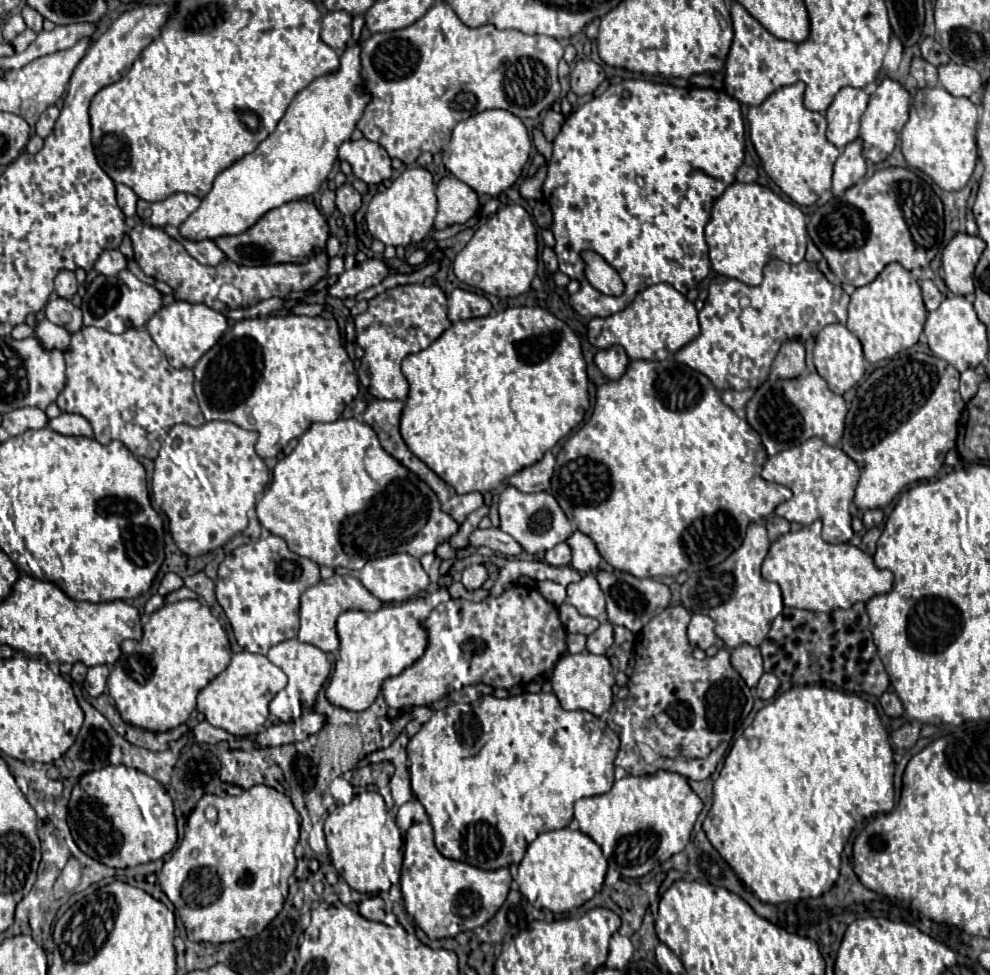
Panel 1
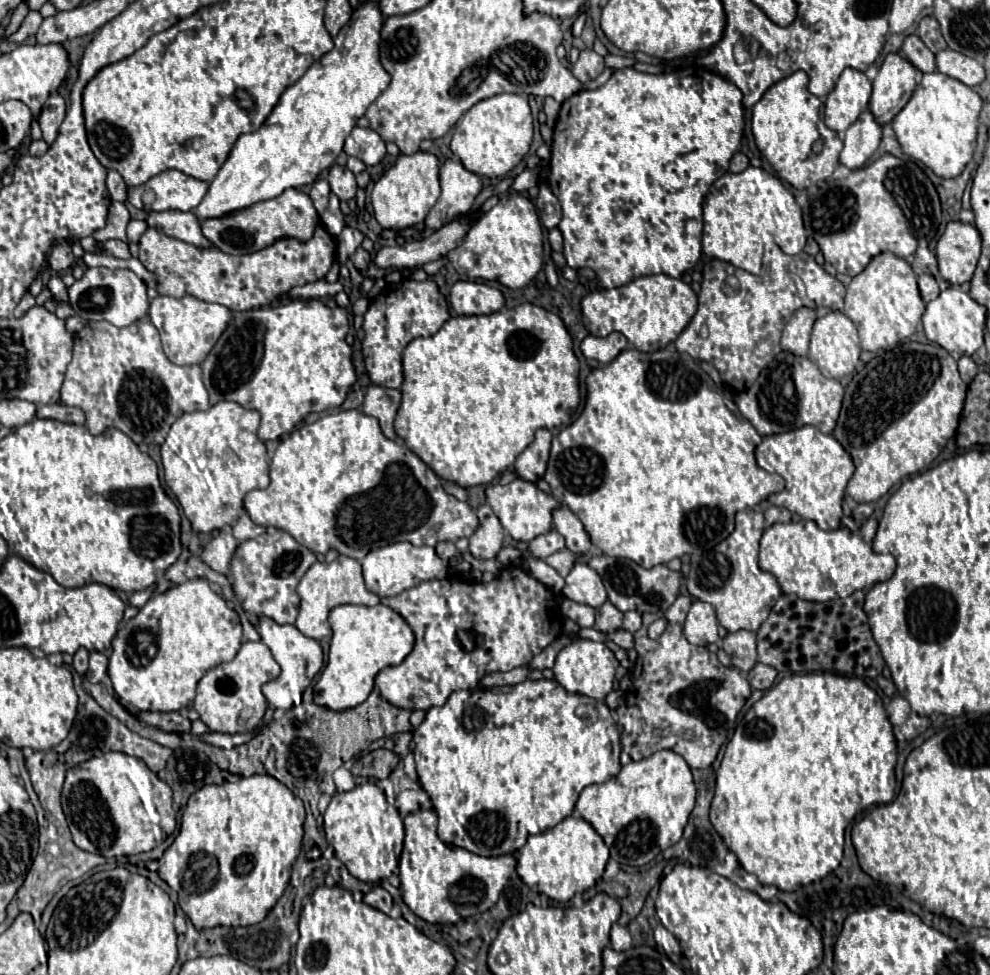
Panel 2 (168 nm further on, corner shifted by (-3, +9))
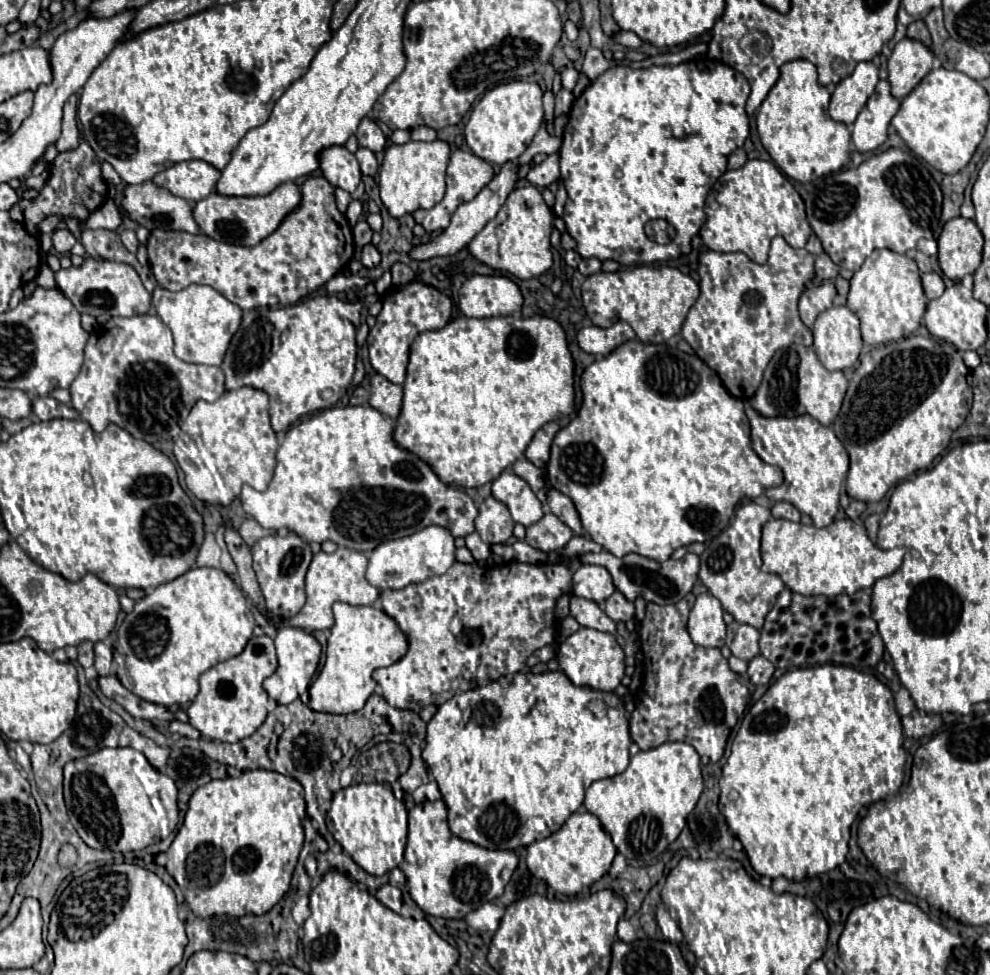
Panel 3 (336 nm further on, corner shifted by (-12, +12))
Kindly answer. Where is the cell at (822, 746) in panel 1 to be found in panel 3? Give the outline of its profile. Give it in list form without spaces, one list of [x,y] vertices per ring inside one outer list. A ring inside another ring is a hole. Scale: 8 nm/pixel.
[[[815,665],[810,667],[798,667],[786,671],[782,677],[778,677],[768,691],[756,701],[748,713],[744,715],[740,729],[732,741],[732,753],[722,767],[720,777],[720,811],[726,817],[726,823],[730,831],[742,841],[744,851],[754,867],[756,873],[766,875],[770,879],[786,877],[790,881],[802,881],[806,877],[814,877],[826,871],[832,871],[834,867],[842,865],[848,853],[848,839],[850,839],[850,827],[854,819],[858,817],[860,809],[882,799],[888,795],[896,795],[902,779],[904,779],[904,763],[906,763],[906,751],[904,751],[904,733],[900,715],[894,707],[892,691],[880,683],[874,675],[856,671],[846,665]]]

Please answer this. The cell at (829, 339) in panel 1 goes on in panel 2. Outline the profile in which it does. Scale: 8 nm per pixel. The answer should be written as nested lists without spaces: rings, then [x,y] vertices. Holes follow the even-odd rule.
[[[829,312],[827,316],[815,320],[811,346],[809,346],[809,360],[813,360],[825,376],[841,380],[843,376],[855,370],[855,366],[859,364],[859,356],[861,356],[861,344],[859,344],[857,326],[845,314]]]

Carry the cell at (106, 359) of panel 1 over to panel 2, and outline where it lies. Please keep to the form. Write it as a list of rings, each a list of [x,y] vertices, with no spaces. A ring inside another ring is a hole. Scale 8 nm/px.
[[[105,320],[89,322],[81,332],[77,332],[73,360],[67,366],[65,382],[61,388],[61,402],[67,406],[77,406],[85,412],[85,424],[91,434],[103,434],[107,428],[117,428],[125,432],[135,444],[163,444],[175,418],[185,412],[209,408],[209,396],[201,382],[201,368],[197,364],[173,364],[165,356],[157,328],[149,320],[139,320],[125,328],[117,328]]]

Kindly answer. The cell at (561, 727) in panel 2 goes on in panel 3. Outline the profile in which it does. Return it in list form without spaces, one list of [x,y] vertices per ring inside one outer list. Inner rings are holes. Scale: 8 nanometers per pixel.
[[[520,671],[504,675],[484,687],[458,693],[454,699],[440,705],[428,723],[422,759],[434,775],[448,807],[450,831],[486,849],[512,851],[526,845],[522,843],[524,833],[520,833],[520,829],[530,817],[536,829],[536,841],[544,839],[558,831],[564,821],[578,811],[590,783],[626,771],[630,761],[629,747],[628,717],[616,693],[576,687],[562,671],[546,671],[540,675]]]

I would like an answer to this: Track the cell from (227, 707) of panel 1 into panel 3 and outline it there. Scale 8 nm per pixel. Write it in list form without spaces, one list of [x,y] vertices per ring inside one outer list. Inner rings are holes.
[[[268,635],[252,637],[240,655],[222,661],[200,675],[200,693],[186,709],[188,723],[200,731],[202,739],[208,741],[238,743],[240,739],[250,737],[266,719],[268,695],[262,689],[262,681],[270,677],[276,667],[274,641]]]

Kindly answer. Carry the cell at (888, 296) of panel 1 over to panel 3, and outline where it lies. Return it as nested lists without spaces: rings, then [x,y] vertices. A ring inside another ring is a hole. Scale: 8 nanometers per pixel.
[[[876,249],[850,279],[846,305],[860,319],[862,341],[868,345],[882,345],[912,335],[920,327],[926,303],[928,299],[924,295],[920,271],[914,259],[890,249]]]

